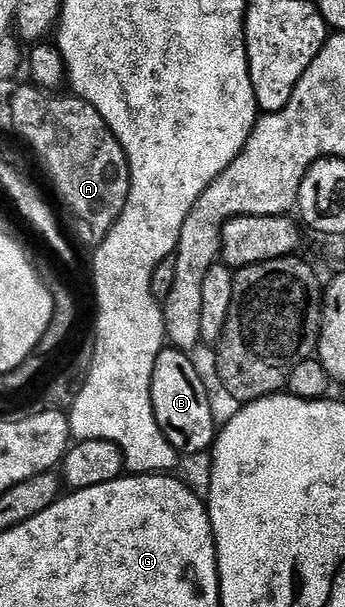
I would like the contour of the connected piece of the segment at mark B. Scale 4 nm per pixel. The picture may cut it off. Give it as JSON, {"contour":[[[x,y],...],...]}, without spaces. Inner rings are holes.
{"contour":[[[163,348],[160,356],[156,356],[156,366],[152,372],[150,385],[150,399],[156,424],[160,424],[160,432],[164,432],[166,442],[172,444],[172,448],[177,450],[179,455],[206,452],[213,447],[216,425],[208,392],[205,391],[204,382],[196,373],[187,351]]]}

